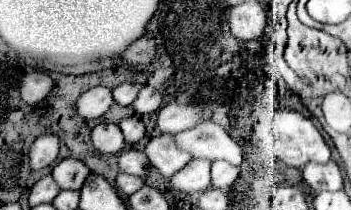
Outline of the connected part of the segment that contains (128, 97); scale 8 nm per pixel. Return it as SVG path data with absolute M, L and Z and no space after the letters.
M125 82L125 84L119 84L119 86L113 90L113 98L115 98L117 104L129 106L129 104L133 104L133 100L137 98L139 90L141 90L141 84L129 84L129 82Z

